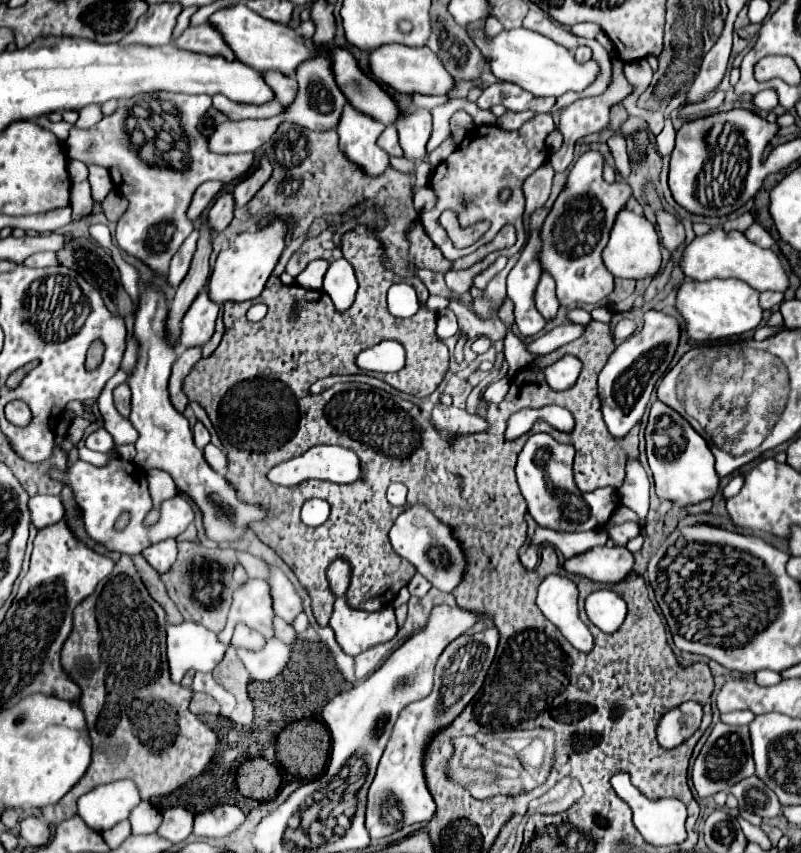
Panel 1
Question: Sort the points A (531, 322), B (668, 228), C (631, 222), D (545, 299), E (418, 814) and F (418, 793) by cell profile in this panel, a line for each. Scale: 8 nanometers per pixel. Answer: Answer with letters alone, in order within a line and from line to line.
A
B
C
D
E F

